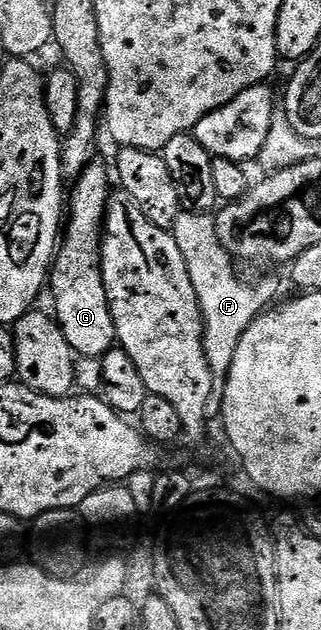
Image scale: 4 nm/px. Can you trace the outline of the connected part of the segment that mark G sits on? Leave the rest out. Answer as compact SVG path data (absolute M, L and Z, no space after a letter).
M92 160L74 179L72 186L75 187L69 190L65 229L49 271L49 290L51 286L51 298L55 301L53 317L78 357L102 359L117 342L101 265L103 220L107 216L107 201L113 193L113 182L111 186L107 170L99 160Z

